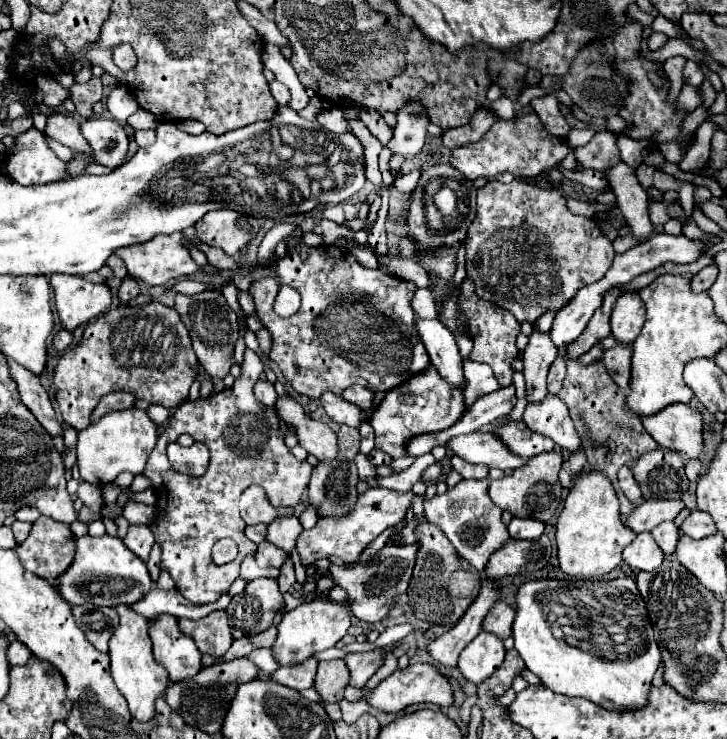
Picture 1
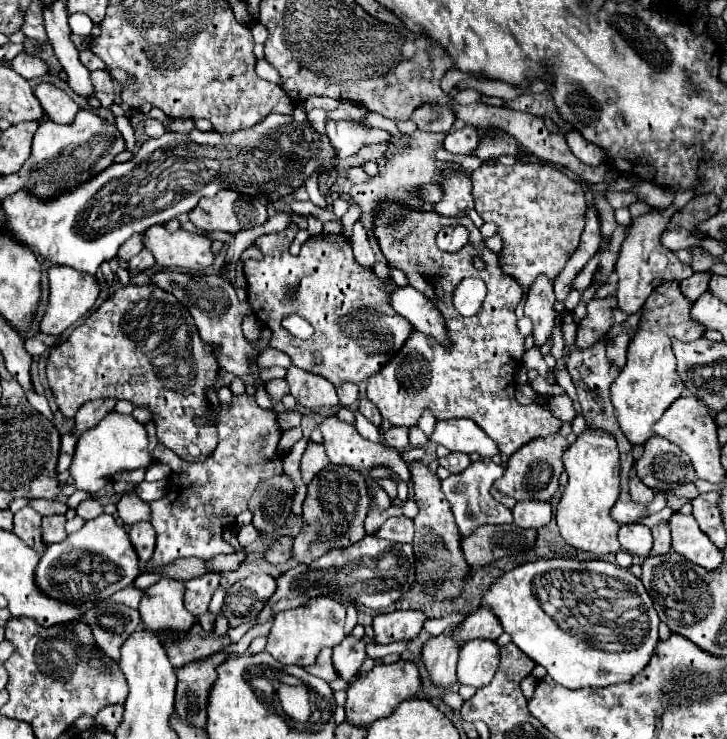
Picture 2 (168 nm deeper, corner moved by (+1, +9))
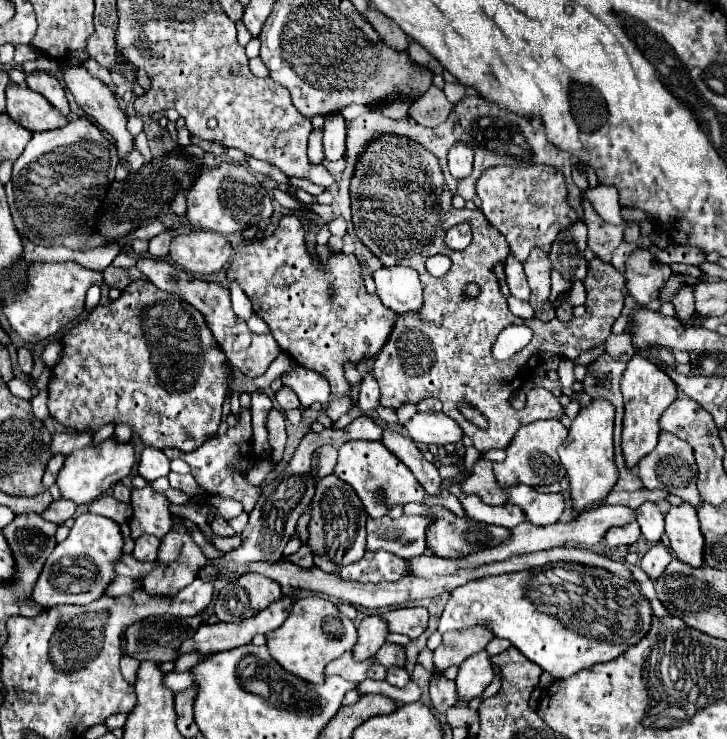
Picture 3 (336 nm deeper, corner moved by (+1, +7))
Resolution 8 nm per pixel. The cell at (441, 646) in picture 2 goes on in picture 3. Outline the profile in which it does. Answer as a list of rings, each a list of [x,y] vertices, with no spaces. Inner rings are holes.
[[[432,676],[432,680],[430,680],[430,698],[432,698],[432,706],[438,712],[446,712],[450,706],[454,706],[458,702],[456,684],[448,678]]]

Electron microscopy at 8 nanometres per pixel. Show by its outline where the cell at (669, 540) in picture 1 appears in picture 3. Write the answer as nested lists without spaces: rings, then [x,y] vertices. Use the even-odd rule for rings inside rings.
[[[658,540],[656,544],[652,544],[652,548],[644,554],[644,558],[640,560],[640,568],[652,578],[656,580],[664,570],[666,566],[670,564],[672,560],[672,554],[670,554],[670,548],[664,546],[662,540]]]

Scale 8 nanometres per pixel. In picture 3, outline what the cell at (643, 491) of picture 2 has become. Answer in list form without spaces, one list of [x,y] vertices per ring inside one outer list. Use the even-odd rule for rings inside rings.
[[[644,502],[636,508],[638,524],[648,542],[658,542],[664,534],[664,514],[658,510],[654,502]]]

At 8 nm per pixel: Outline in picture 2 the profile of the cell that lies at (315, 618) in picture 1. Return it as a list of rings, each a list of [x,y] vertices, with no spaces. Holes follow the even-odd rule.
[[[328,596],[314,598],[306,602],[306,606],[298,606],[294,610],[286,610],[278,616],[274,616],[272,630],[268,634],[266,652],[270,652],[278,662],[284,666],[296,664],[296,666],[312,666],[316,662],[316,656],[322,648],[338,646],[344,638],[344,606]]]

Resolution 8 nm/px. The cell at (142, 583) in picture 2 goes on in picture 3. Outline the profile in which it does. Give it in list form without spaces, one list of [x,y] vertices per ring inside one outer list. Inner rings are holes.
[[[118,576],[118,580],[114,580],[114,584],[110,584],[110,588],[106,590],[106,594],[110,594],[110,596],[128,596],[128,594],[136,592],[138,588],[140,588],[138,580]]]

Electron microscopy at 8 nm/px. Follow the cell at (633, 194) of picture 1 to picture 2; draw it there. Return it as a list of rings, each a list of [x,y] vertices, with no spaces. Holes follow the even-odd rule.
[[[670,208],[666,210],[652,210],[648,214],[644,214],[642,218],[636,218],[632,228],[628,230],[628,236],[626,240],[622,242],[622,250],[620,250],[620,258],[616,262],[616,274],[618,274],[618,290],[616,290],[616,296],[618,296],[618,306],[628,312],[628,314],[634,314],[638,312],[646,298],[664,282],[668,280],[684,280],[684,278],[690,278],[694,272],[692,272],[692,266],[680,262],[674,252],[670,252],[668,248],[664,248],[660,244],[660,234],[666,230],[666,224],[670,220],[674,212],[670,212]],[[656,254],[656,262],[652,262],[652,256]]]

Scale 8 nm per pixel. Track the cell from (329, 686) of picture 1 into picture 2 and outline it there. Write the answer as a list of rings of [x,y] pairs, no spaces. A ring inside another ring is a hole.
[[[348,634],[342,644],[334,646],[334,666],[340,674],[340,678],[350,680],[356,670],[360,668],[360,664],[366,660],[366,642],[360,638],[354,638],[352,634]]]

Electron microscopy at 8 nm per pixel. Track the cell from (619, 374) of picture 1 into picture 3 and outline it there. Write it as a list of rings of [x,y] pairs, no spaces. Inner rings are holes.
[[[622,332],[622,334],[610,334],[608,340],[606,340],[606,352],[614,358],[614,360],[620,360],[620,362],[628,362],[632,358],[632,354],[636,352],[634,350],[634,344],[632,344],[632,336],[628,332]]]

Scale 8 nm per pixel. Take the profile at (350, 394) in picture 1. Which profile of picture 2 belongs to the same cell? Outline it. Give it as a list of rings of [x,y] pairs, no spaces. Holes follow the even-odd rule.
[[[350,382],[342,384],[338,388],[338,398],[340,398],[340,406],[350,408],[358,400],[358,386],[356,384],[350,384]]]

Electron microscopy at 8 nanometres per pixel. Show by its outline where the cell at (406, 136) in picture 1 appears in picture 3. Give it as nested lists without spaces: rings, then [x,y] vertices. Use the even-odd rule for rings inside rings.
[[[338,112],[324,118],[324,156],[328,160],[340,160],[346,154],[346,124]]]

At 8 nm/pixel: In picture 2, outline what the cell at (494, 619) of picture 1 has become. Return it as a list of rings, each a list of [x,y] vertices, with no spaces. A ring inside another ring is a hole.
[[[478,608],[460,626],[456,626],[454,642],[458,646],[464,646],[468,640],[474,640],[474,638],[496,640],[500,634],[502,634],[502,626],[494,616],[494,612],[490,612],[488,608]]]

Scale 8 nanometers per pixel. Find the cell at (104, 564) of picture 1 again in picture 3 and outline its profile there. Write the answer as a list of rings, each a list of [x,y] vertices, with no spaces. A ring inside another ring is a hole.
[[[90,512],[80,514],[70,530],[70,536],[56,544],[50,558],[46,560],[28,602],[36,602],[40,608],[52,608],[58,604],[76,604],[86,606],[98,600],[108,584],[116,578],[116,562],[124,546],[124,538],[120,534],[120,526],[110,518],[100,518]]]

